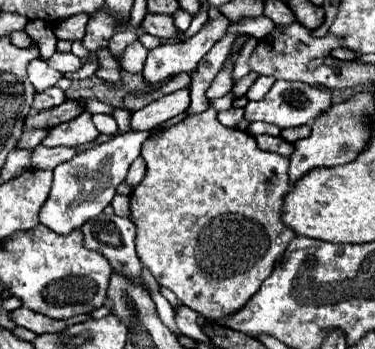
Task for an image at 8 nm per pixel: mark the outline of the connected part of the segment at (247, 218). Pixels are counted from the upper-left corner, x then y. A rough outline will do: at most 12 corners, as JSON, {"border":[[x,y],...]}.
{"border":[[208,107],[142,143],[136,253],[192,311],[286,251],[290,159]]}

